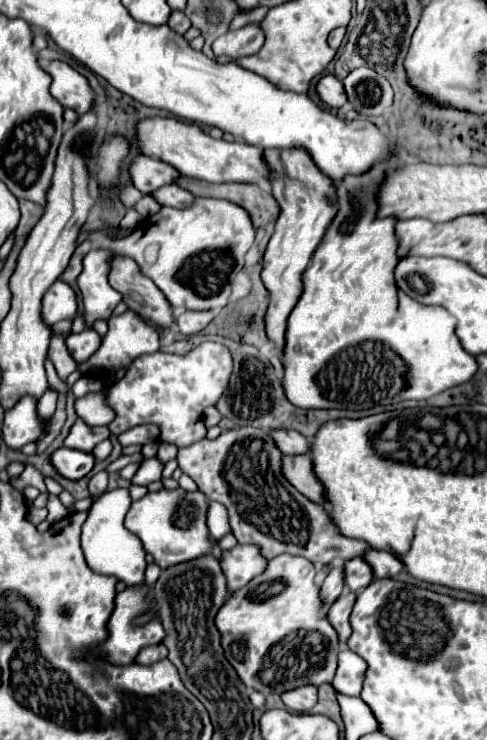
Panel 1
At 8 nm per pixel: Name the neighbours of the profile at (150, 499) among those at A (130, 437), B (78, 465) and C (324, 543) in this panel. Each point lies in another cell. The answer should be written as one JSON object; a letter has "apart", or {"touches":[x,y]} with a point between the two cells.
{"A":"apart","B":"apart","C":{"touches":[203,494]}}

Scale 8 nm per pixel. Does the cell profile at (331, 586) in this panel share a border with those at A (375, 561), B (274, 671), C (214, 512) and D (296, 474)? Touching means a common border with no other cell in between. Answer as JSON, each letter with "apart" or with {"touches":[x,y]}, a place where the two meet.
{"A":"apart","B":{"touches":[321,597]},"C":"apart","D":"apart"}

